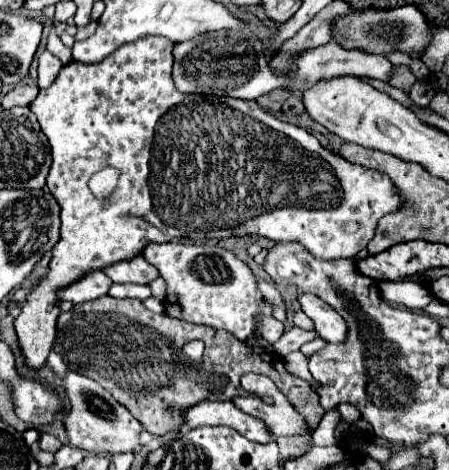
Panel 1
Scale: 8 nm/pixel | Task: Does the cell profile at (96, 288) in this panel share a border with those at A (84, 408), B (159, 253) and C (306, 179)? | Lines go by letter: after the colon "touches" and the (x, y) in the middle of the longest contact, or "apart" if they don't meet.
A: apart
B: apart
C: touches (74, 281)

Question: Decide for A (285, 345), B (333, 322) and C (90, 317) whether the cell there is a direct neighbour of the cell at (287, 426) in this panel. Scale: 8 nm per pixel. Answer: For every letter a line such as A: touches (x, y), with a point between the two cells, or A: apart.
A: apart
B: apart
C: touches (292, 405)

